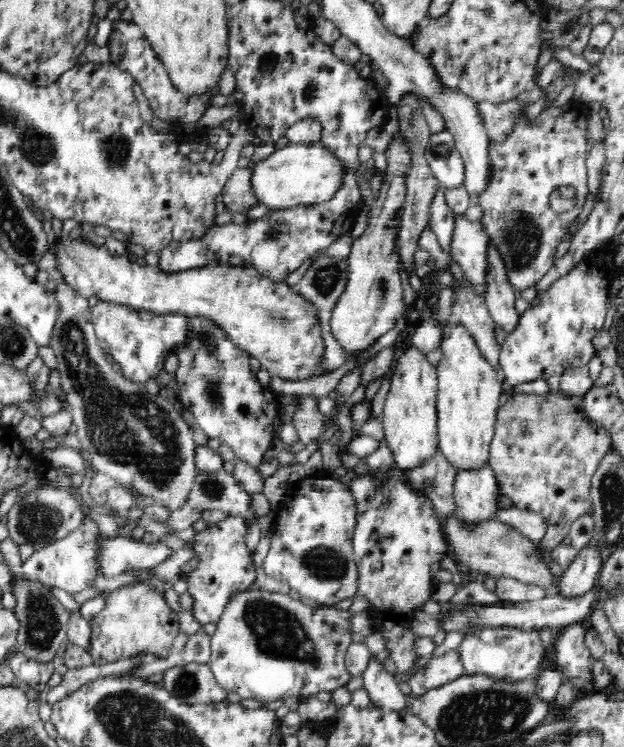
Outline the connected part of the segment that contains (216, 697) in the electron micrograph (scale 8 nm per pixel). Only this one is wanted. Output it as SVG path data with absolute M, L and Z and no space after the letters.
M196 662L166 670L160 686L186 704L216 704L227 700L228 692L217 683L209 664Z

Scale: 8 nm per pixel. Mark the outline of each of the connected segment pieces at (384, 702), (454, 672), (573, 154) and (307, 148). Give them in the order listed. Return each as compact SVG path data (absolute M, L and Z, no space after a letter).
M372 658L362 674L363 686L366 688L370 702L382 710L401 711L406 708L406 696L394 682L394 676L387 672L383 664Z
M456 649L448 650L446 654L438 658L431 658L422 670L410 678L411 692L416 696L422 696L424 692L432 688L438 688L460 676L465 676L465 669L460 658L459 651Z
M572 98L567 104L550 106L538 112L534 120L526 116L526 108L522 109L510 134L502 141L490 141L491 176L487 188L472 197L472 204L482 208L481 225L504 261L509 283L520 291L535 285L558 260L557 247L566 238L569 224L580 214L589 192L585 162L595 143L590 134L589 102Z
M321 141L314 143L289 143L282 150L275 150L273 154L270 154L269 158L254 164L251 168L251 187L254 198L271 210L318 204L318 202L330 200L338 192L339 186L343 184L344 171L342 163L339 163L339 160L323 147Z

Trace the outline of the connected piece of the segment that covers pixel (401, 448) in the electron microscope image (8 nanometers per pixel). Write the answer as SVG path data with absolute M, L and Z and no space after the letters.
M415 346L408 348L402 356L398 356L392 388L386 396L383 414L380 420L383 424L385 442L390 448L395 464L403 471L418 468L430 458L434 458L438 450L437 431L437 370L426 359L426 355Z

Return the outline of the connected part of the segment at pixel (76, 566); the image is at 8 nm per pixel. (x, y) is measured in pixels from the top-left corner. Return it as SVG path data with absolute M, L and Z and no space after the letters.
M82 507L83 518L81 526L62 540L55 540L46 548L34 551L34 553L23 562L23 577L31 581L40 581L48 587L56 587L65 590L72 597L80 591L90 587L91 580L99 573L98 565L98 536L100 530L98 524L88 515L88 509Z

